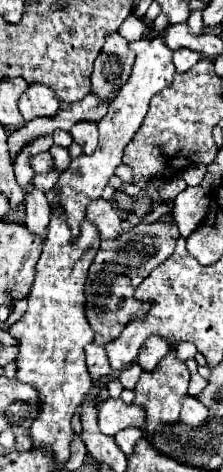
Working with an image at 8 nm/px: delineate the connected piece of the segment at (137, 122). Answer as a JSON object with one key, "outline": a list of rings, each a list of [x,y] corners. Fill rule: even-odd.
{"outline":[[[155,38],[155,40],[137,40],[137,42],[131,42],[129,46],[137,52],[133,72],[131,72],[131,78],[127,80],[127,84],[121,86],[117,98],[111,102],[107,116],[99,122],[99,146],[97,146],[97,150],[91,156],[83,154],[79,158],[73,158],[69,170],[65,170],[59,176],[57,186],[47,192],[49,202],[61,202],[61,206],[67,214],[73,238],[79,236],[79,224],[85,218],[87,204],[101,198],[103,188],[107,186],[115,168],[121,164],[123,150],[131,142],[135,132],[139,130],[139,126],[141,126],[141,122],[147,114],[151,98],[173,82],[173,74],[175,74],[175,66],[173,66],[173,60],[171,60],[173,50],[169,50],[159,38]]]}

